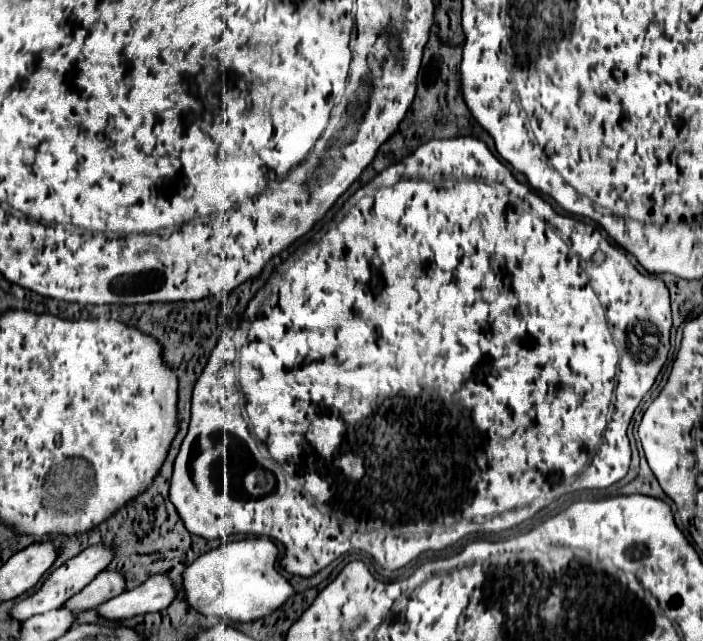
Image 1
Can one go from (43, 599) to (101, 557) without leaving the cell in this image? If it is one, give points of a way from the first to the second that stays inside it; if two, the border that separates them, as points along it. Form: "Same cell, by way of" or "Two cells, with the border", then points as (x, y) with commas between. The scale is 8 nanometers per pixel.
Same cell, by way of (50, 593)

